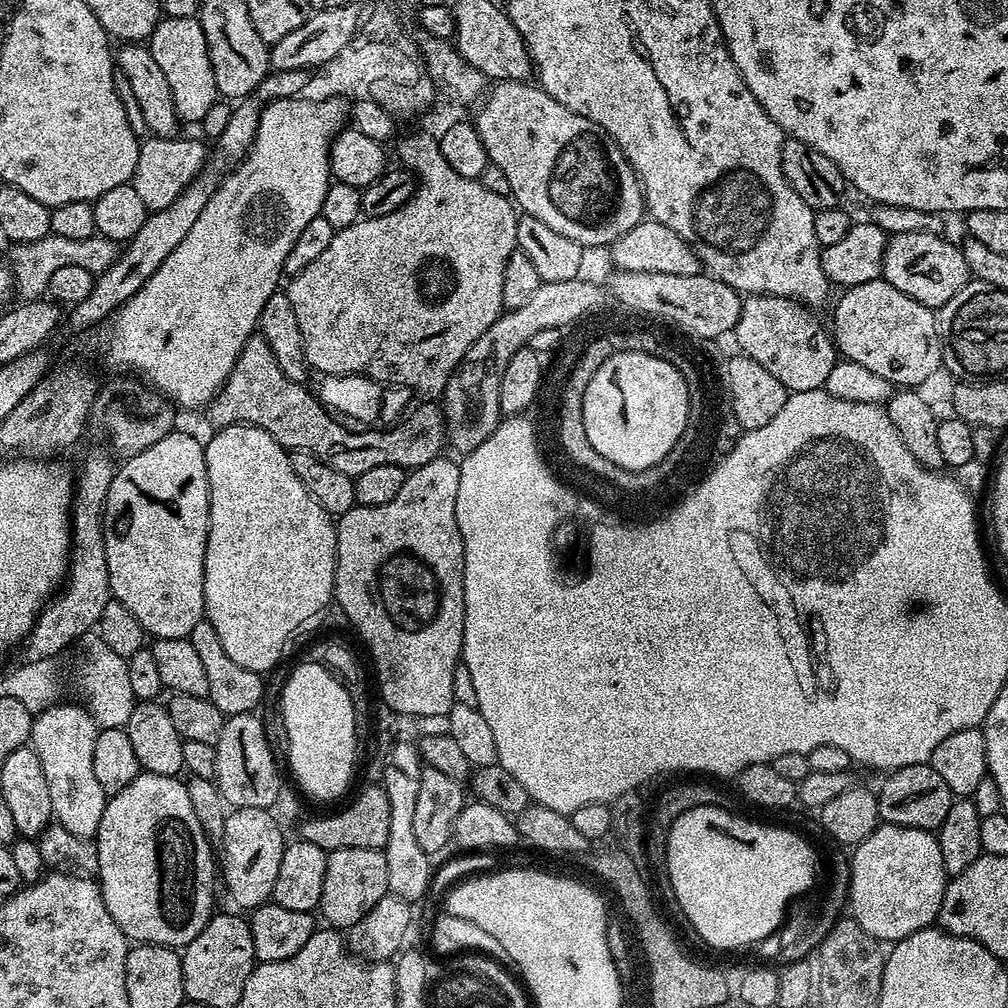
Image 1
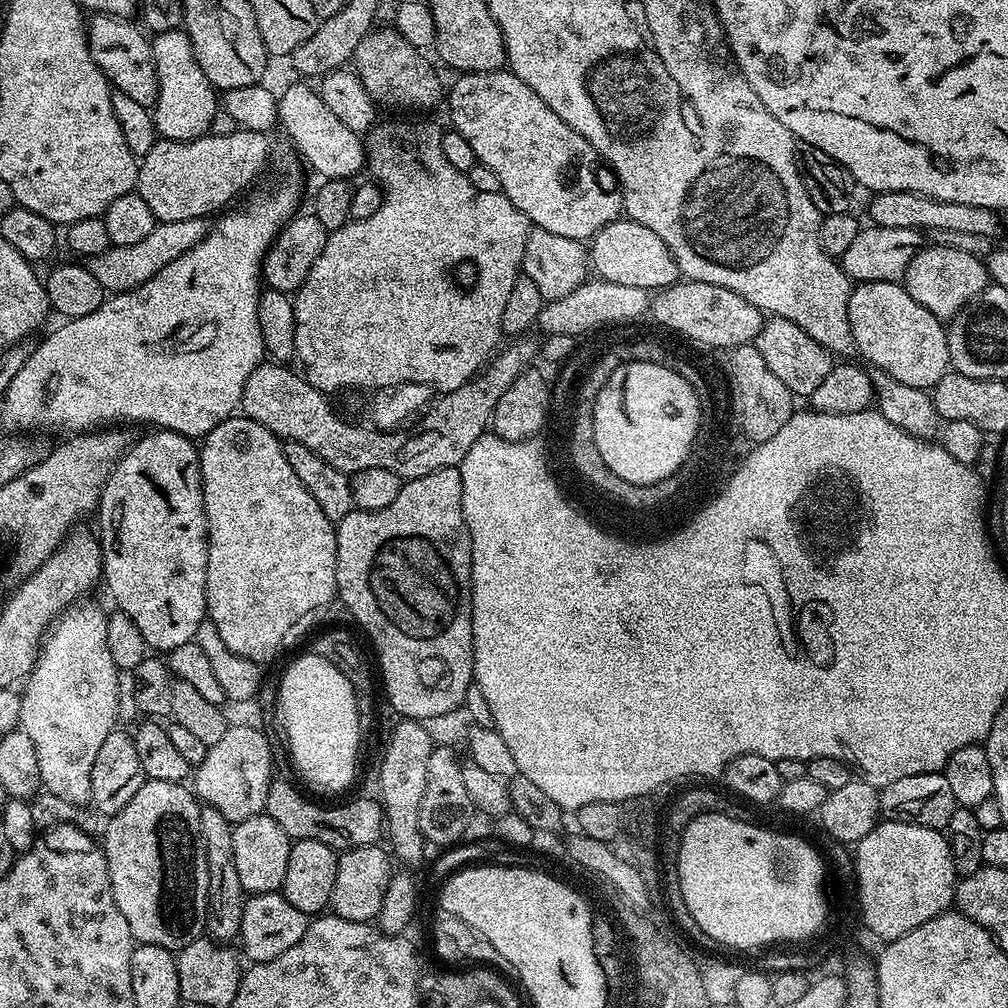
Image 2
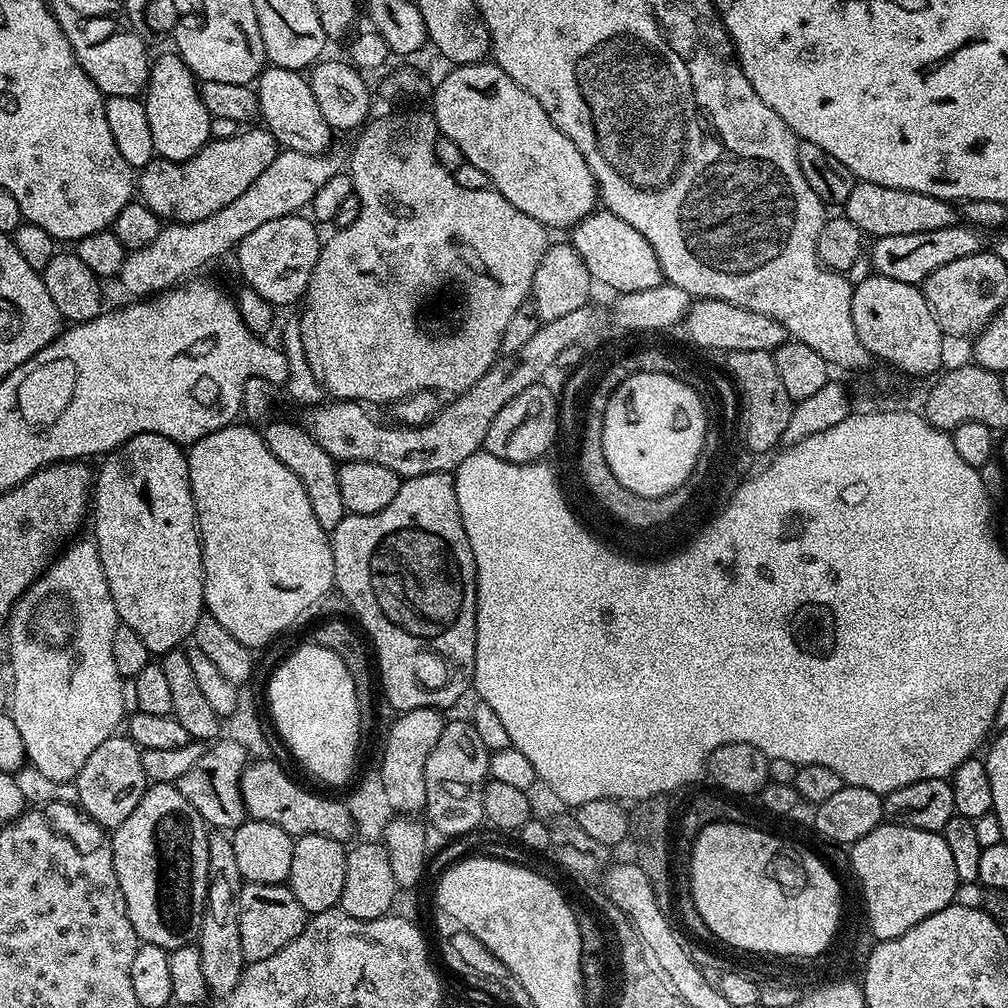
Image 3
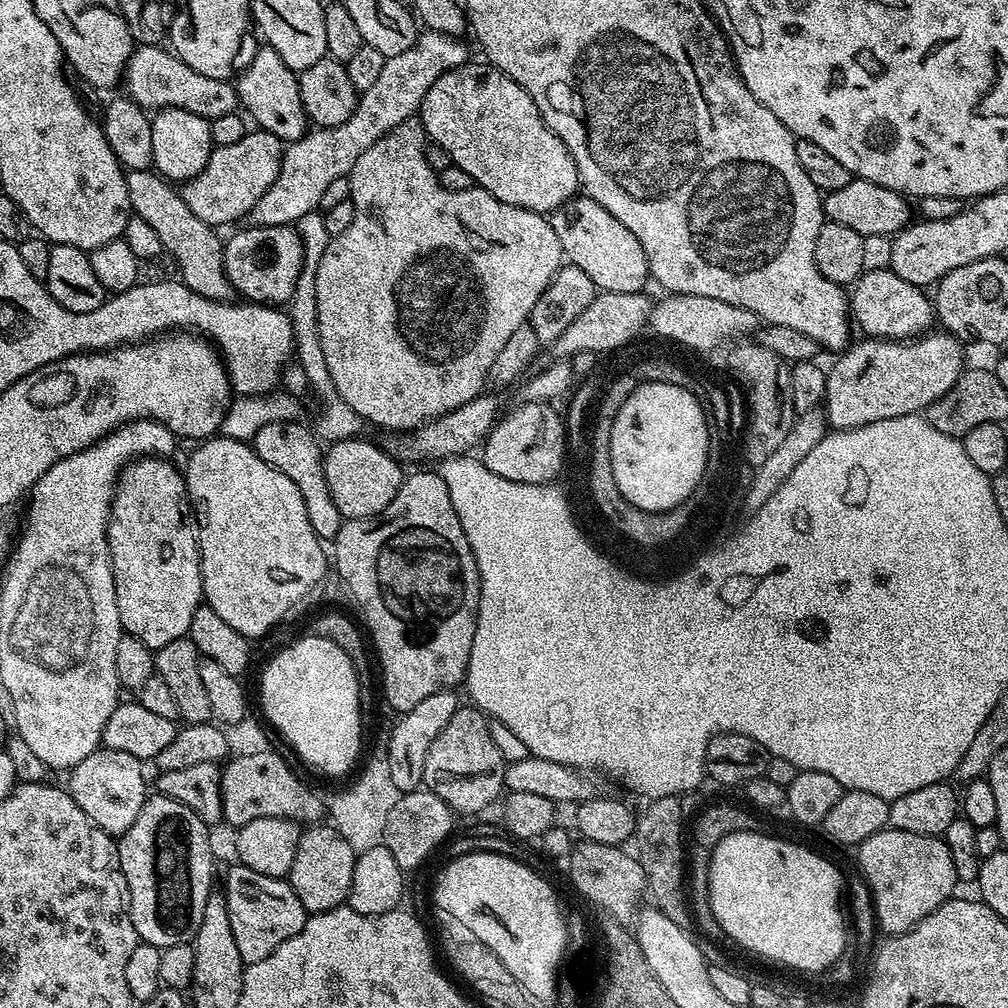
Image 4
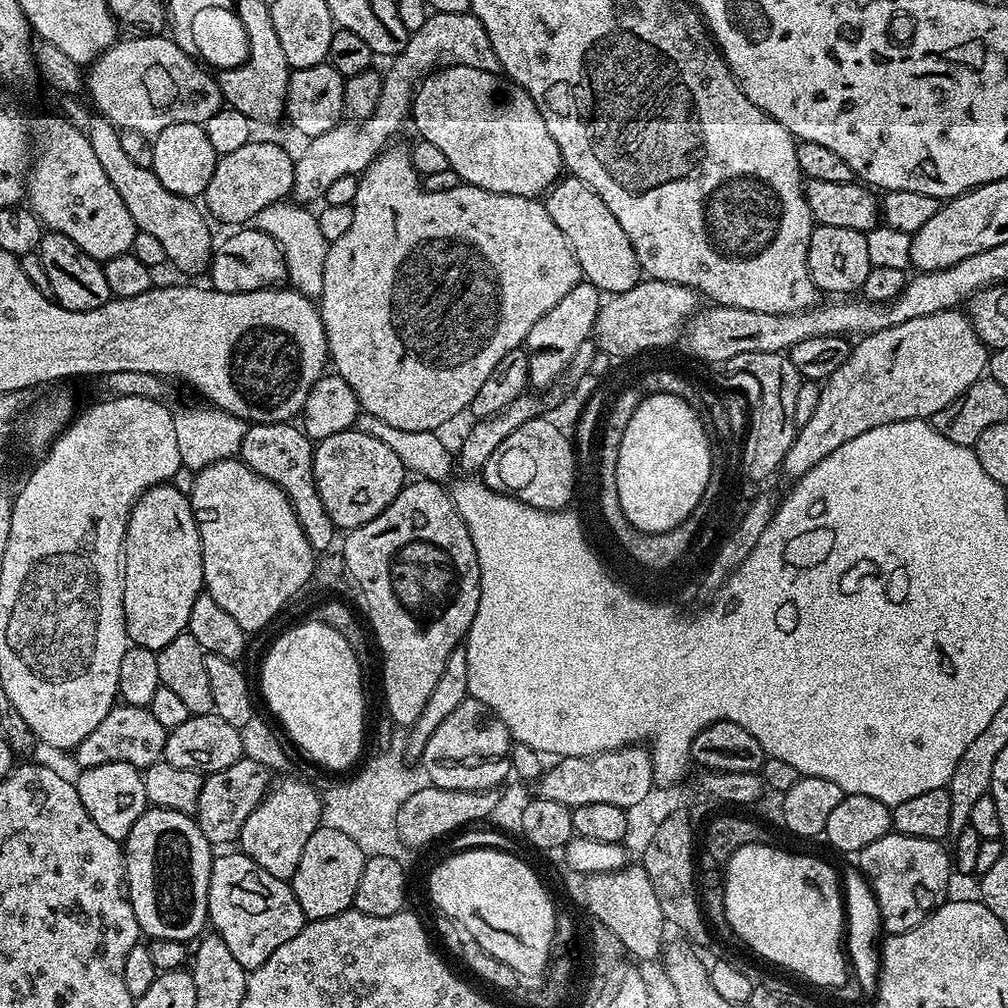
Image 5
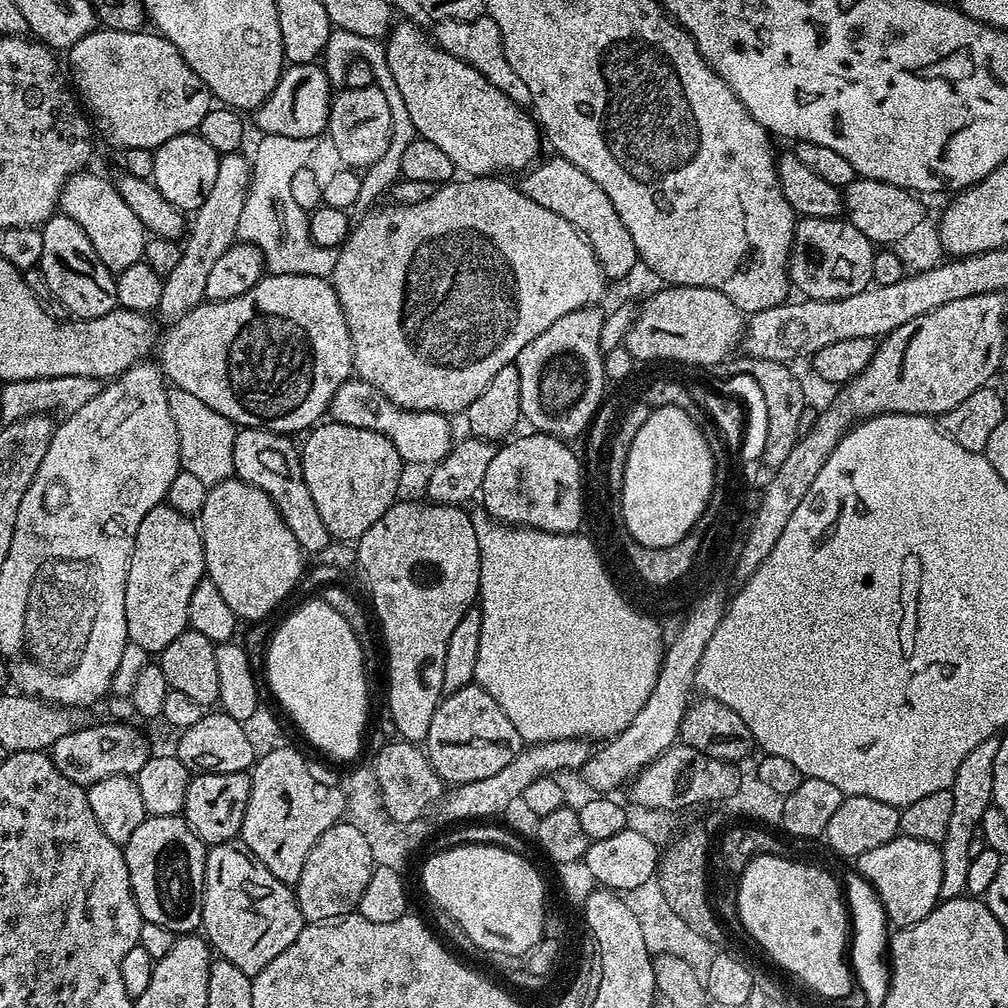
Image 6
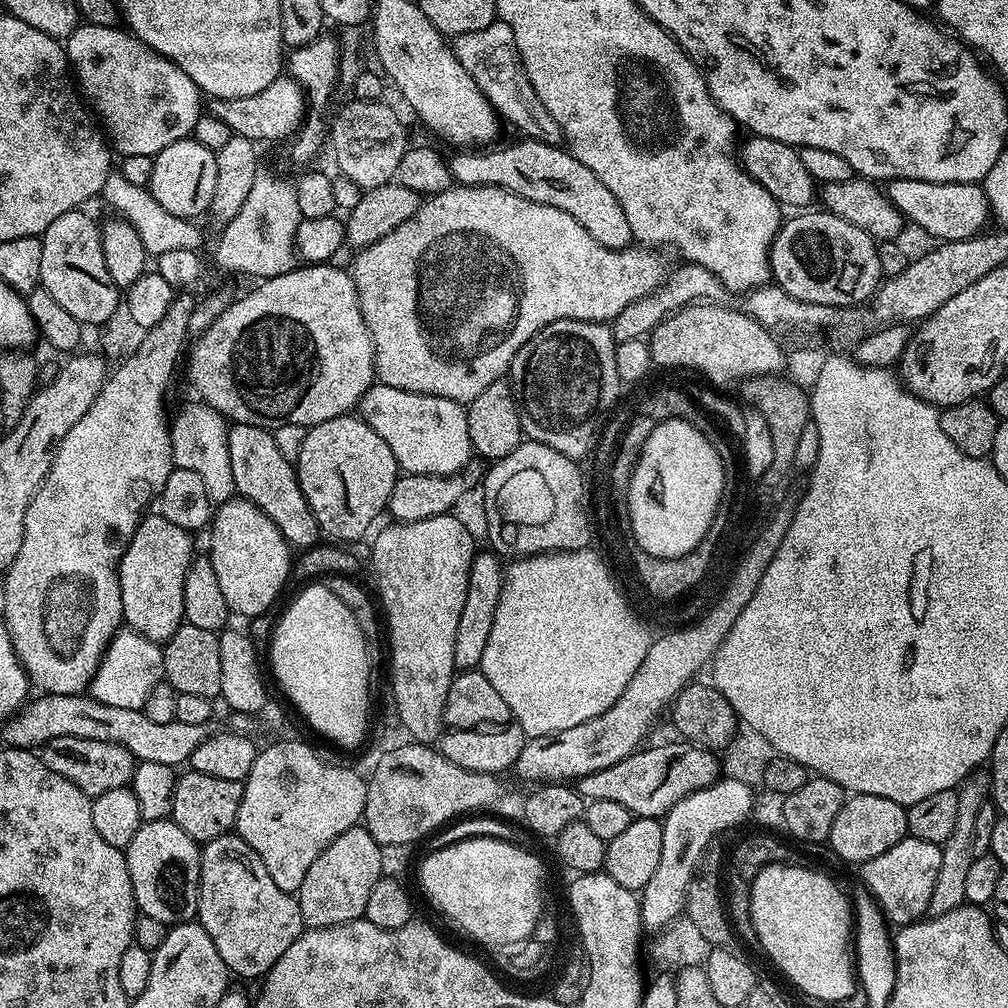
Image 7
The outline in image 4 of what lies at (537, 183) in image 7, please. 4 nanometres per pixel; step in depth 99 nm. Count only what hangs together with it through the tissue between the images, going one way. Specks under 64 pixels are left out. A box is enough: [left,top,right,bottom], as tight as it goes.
[550,194,650,294]

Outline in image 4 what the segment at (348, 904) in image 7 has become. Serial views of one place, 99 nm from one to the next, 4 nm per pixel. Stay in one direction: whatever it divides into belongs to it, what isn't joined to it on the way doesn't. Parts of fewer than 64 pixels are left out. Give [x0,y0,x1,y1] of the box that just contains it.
[286,822,357,914]

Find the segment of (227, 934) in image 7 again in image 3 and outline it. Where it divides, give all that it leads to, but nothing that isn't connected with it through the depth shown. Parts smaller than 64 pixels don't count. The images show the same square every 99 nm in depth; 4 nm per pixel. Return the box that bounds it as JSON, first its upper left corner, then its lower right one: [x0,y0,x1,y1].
[238,883,310,961]

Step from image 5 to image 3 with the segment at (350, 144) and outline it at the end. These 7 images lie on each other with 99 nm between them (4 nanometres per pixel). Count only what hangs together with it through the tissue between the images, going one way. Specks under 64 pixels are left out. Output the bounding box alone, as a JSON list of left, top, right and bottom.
[118,151,342,298]

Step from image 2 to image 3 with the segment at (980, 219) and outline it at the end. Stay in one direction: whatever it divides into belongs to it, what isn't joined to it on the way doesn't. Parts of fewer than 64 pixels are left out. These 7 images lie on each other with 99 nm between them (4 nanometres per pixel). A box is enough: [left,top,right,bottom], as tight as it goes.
[842,180,958,238]

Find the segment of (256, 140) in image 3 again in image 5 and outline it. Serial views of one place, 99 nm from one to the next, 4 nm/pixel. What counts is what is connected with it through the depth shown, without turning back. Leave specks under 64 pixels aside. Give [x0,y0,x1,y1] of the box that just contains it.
[202,142,296,226]

